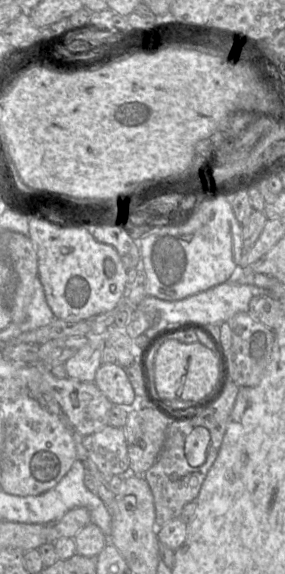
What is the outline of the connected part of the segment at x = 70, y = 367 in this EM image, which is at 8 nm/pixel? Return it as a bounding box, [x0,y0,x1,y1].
[64,331,105,382]

